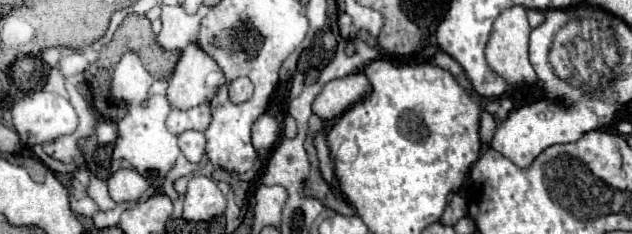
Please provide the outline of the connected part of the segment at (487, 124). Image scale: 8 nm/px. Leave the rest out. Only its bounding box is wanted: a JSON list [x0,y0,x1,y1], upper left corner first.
[480,112,496,144]

